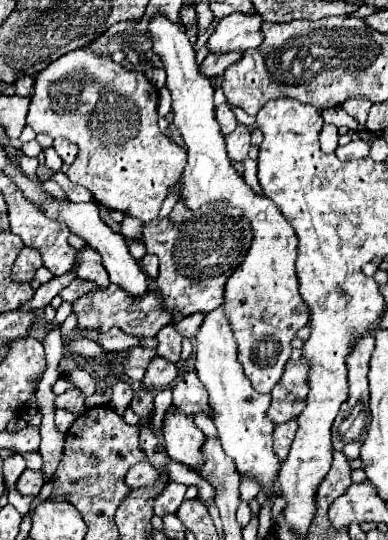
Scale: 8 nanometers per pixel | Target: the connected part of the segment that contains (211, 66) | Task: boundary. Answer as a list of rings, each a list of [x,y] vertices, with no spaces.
[[[211,51],[205,57],[205,61],[199,65],[199,69],[205,77],[219,77],[225,73],[225,69],[229,65],[237,63],[241,59],[241,55],[243,55],[243,51],[229,51],[229,53],[213,53]]]

